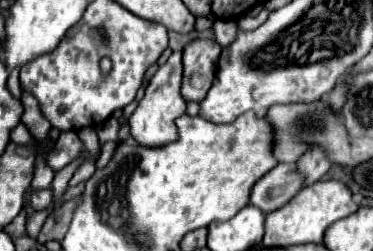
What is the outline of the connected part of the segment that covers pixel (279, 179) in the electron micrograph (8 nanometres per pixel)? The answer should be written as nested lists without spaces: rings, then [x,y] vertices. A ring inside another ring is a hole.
[[[278,164],[264,174],[250,192],[250,204],[258,206],[264,214],[282,208],[302,188],[302,178],[296,164]]]

